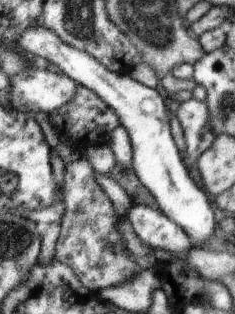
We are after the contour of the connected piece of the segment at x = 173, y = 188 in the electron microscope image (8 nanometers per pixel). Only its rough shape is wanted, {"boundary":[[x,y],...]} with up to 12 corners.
{"boundary":[[51,28],[18,45],[99,95],[129,131],[132,167],[190,248],[214,235],[158,88]]}

